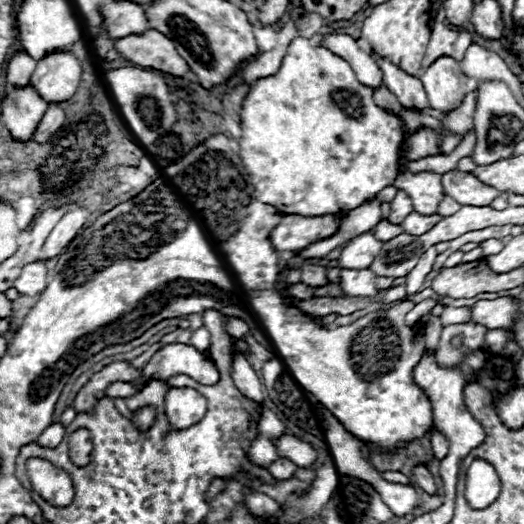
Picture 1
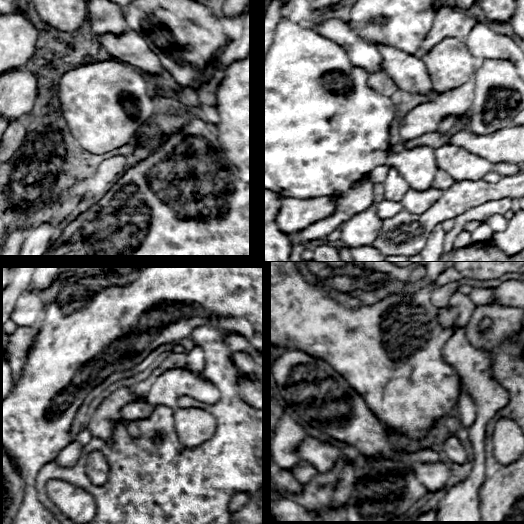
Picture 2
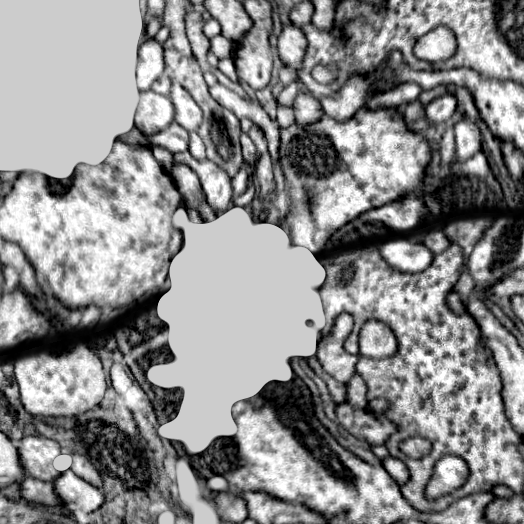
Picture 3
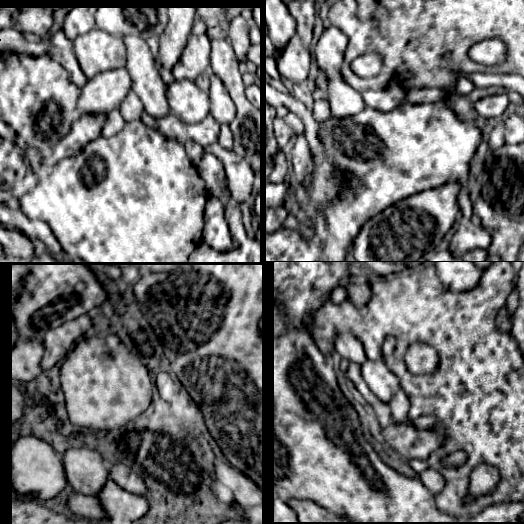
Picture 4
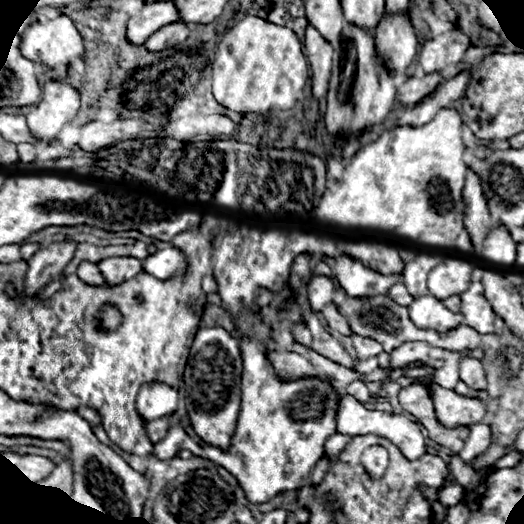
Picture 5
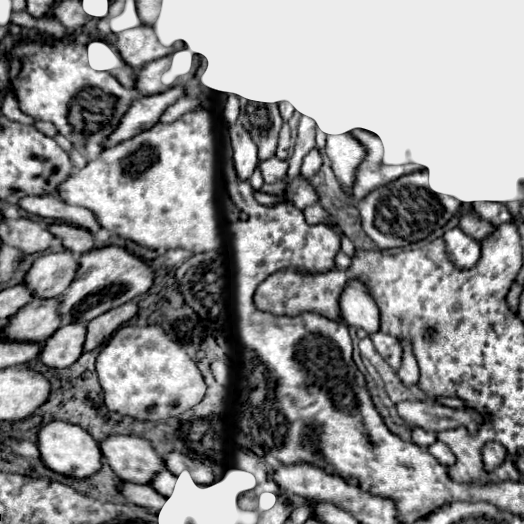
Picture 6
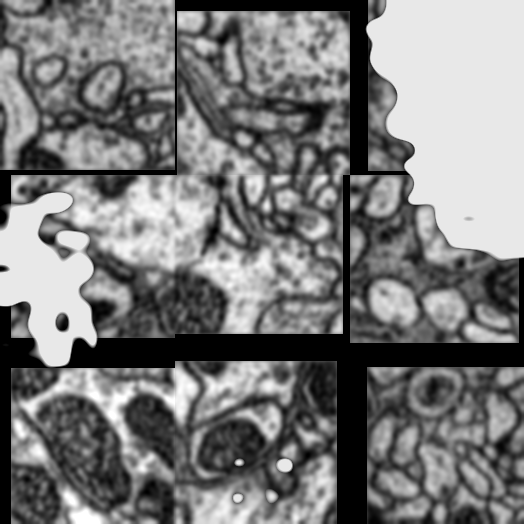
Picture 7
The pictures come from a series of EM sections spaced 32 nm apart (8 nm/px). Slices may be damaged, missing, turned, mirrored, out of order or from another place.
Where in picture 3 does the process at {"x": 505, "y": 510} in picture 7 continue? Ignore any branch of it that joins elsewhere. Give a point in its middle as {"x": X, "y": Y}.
{"x": 249, "y": 151}

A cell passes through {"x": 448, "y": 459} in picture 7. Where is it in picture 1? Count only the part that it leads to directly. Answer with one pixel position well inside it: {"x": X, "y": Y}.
{"x": 411, "y": 224}

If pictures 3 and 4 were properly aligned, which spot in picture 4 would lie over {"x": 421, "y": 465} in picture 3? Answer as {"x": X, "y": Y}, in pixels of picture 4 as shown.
{"x": 457, "y": 476}

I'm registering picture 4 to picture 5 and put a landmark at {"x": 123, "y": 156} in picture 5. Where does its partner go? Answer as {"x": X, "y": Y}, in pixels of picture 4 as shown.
{"x": 247, "y": 458}

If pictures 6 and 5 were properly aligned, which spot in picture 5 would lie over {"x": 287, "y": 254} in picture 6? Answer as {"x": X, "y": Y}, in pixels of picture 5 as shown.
{"x": 248, "y": 240}

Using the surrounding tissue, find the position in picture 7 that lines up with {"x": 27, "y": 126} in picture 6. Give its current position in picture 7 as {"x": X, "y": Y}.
{"x": 377, "y": 145}

